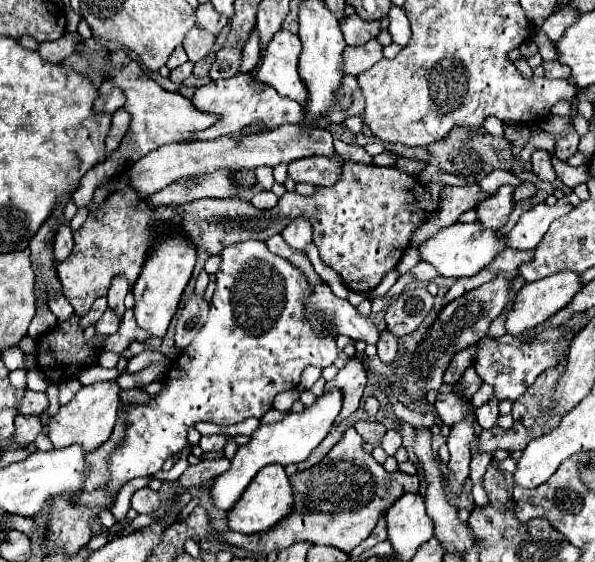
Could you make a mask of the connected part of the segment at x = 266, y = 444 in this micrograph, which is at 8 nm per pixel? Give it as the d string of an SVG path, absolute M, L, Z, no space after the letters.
M325 391L321 397L311 407L305 407L301 413L287 413L283 421L271 423L271 425L259 425L259 429L251 435L251 441L243 447L239 447L237 455L231 459L231 469L215 479L215 485L211 489L213 503L221 511L229 511L241 493L247 489L249 481L269 463L279 463L279 465L289 465L289 463L299 463L309 457L309 453L327 437L331 431L337 415L341 411L341 391Z

